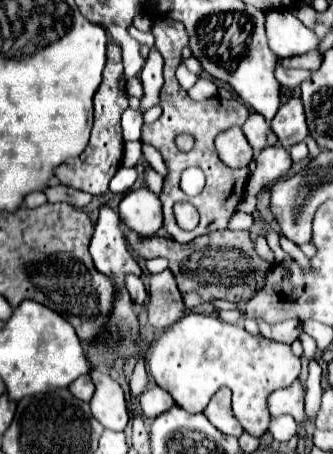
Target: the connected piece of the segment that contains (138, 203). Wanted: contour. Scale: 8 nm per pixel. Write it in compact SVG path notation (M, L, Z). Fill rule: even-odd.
M137 188L123 196L119 204L119 216L125 226L141 236L155 234L163 224L161 200L149 188Z

